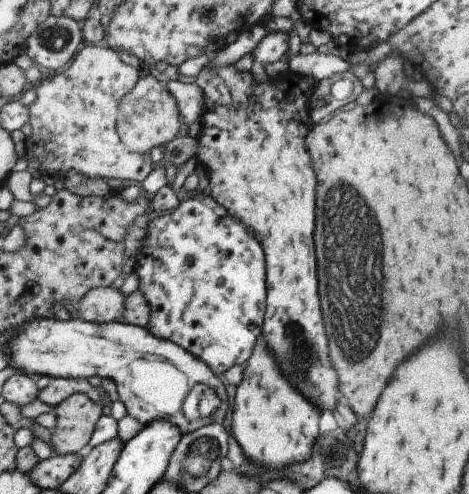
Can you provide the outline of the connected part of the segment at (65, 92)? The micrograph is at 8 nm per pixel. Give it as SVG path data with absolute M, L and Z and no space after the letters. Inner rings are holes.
M83 44L68 64L51 78L39 80L32 87L33 99L29 106L31 132L27 138L27 153L38 162L41 175L48 170L58 175L74 170L88 178L100 177L109 182L119 183L122 179L143 181L153 169L148 153L129 152L117 132L116 122L120 99L130 92L143 70L122 62L118 53L105 45Z

